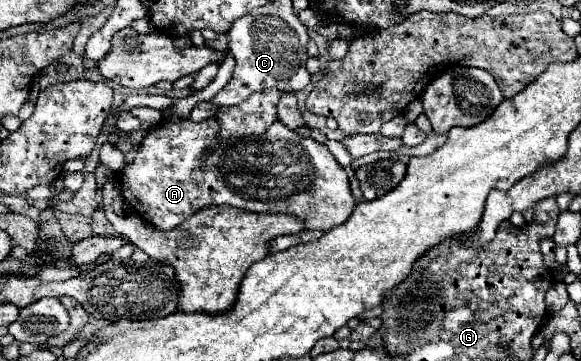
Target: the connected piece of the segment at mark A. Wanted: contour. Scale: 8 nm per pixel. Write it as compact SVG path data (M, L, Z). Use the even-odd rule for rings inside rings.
M214 118L202 122L164 120L154 126L144 136L142 146L136 152L136 160L122 170L122 194L130 210L134 210L138 216L142 216L146 222L154 224L160 230L172 230L180 222L190 218L196 210L212 204L228 204L250 212L298 214L300 218L304 218L308 230L324 232L344 224L350 218L356 206L356 198L352 196L346 170L336 162L336 158L326 146L300 134L292 134L292 130L286 128L282 122L274 122L268 134L264 134L264 138L234 138L216 144L216 132L218 122ZM212 146L216 146L216 150L206 160L200 160L202 152Z

